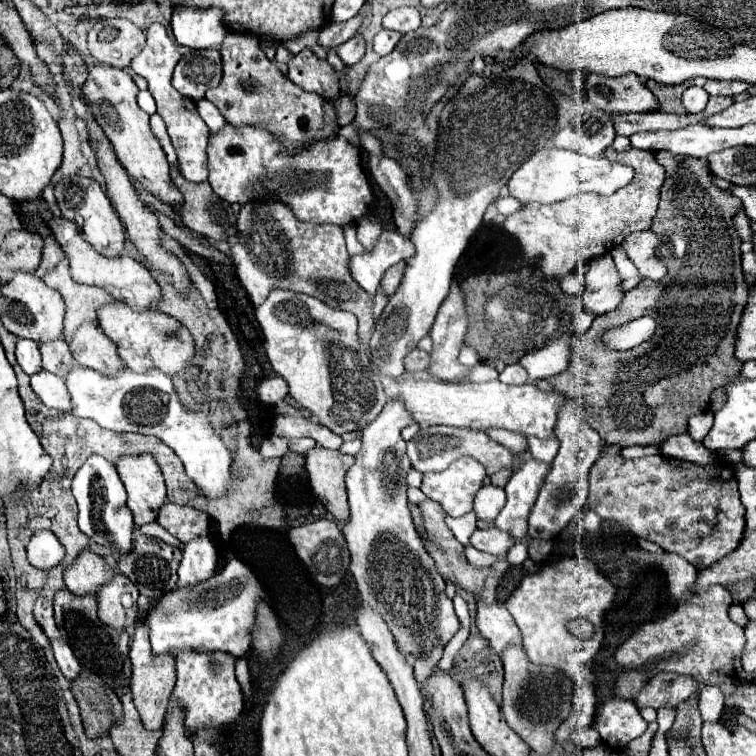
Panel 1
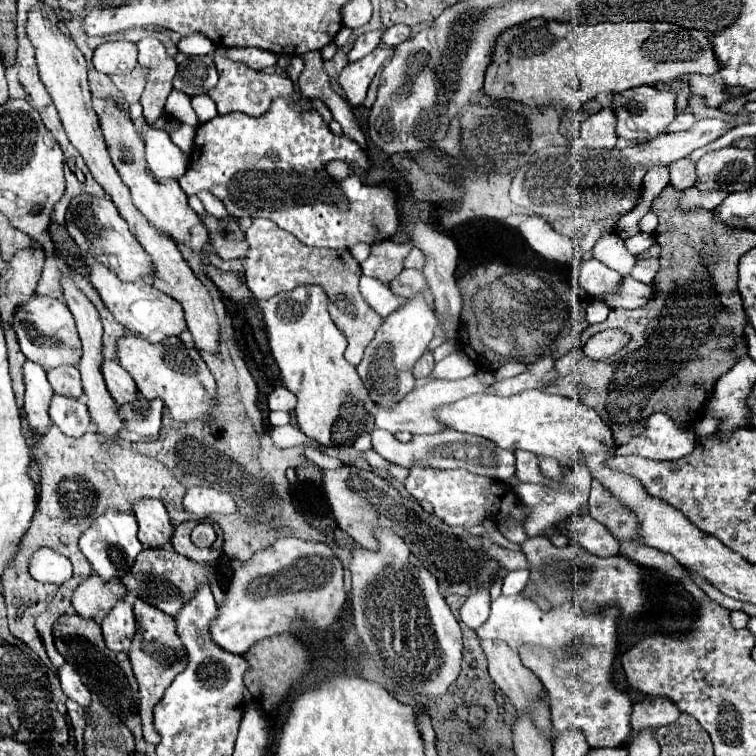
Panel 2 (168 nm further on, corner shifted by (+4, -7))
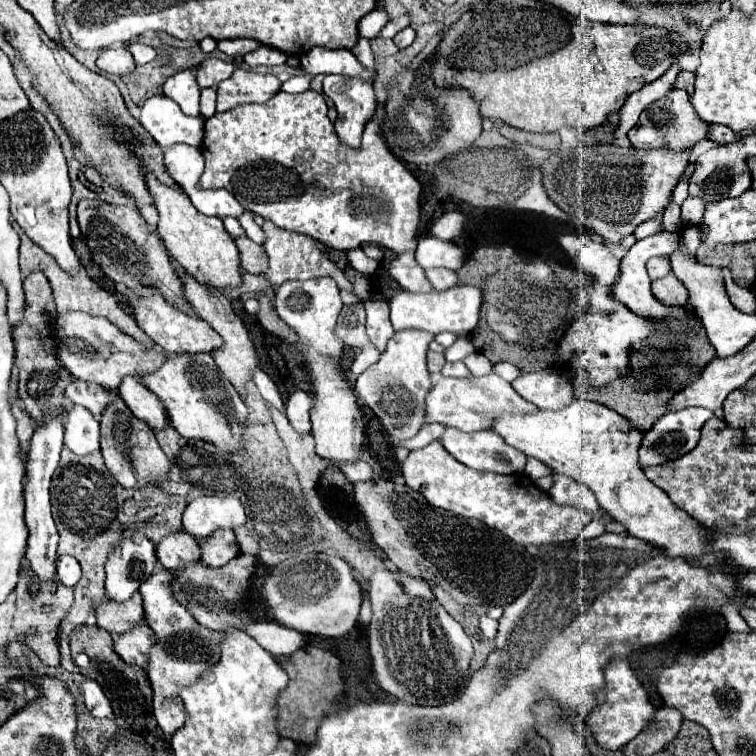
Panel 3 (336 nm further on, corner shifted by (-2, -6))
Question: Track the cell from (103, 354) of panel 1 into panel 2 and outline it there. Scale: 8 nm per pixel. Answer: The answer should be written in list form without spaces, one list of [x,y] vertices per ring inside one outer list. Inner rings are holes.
[[[104,360],[102,362],[102,374],[106,380],[108,392],[112,394],[116,404],[130,404],[138,398],[138,388],[136,388],[132,376],[118,362]]]

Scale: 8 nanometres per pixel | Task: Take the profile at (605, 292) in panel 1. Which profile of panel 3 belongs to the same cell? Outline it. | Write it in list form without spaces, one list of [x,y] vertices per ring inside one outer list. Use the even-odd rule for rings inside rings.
[[[674,273],[652,281],[652,291],[654,297],[662,303],[662,305],[688,305],[688,291],[686,287],[674,277]]]

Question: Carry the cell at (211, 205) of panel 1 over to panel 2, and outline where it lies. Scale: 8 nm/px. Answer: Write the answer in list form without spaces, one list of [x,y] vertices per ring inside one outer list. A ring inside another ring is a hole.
[[[206,216],[202,220],[210,232],[210,242],[216,248],[216,254],[220,258],[234,260],[234,258],[246,256],[248,242],[246,242],[246,236],[236,222],[216,220],[214,216]]]

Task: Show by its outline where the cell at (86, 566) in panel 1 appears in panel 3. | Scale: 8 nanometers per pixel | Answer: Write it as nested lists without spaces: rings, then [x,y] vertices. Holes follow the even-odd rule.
[[[138,591],[126,603],[114,603],[112,599],[104,599],[94,607],[94,613],[98,627],[106,629],[108,633],[124,633],[132,625],[144,621],[144,609]]]

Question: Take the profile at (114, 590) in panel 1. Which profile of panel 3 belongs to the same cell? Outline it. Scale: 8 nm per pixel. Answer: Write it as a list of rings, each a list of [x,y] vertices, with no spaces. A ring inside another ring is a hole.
[[[146,623],[132,627],[130,631],[114,637],[114,651],[126,659],[126,663],[146,667],[148,663],[148,649],[154,645],[154,631]]]

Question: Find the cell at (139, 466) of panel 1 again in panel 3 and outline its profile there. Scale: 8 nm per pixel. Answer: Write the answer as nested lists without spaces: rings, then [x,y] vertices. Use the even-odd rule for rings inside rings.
[[[172,531],[156,545],[156,557],[158,561],[170,569],[176,571],[192,561],[200,559],[198,543],[192,535],[186,535],[186,531]]]

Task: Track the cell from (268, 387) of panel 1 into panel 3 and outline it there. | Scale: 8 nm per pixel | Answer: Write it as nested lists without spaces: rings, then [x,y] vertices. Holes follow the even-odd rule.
[[[294,391],[286,401],[288,421],[300,433],[308,433],[310,431],[310,415],[308,415],[310,407],[312,407],[312,397],[306,391]]]

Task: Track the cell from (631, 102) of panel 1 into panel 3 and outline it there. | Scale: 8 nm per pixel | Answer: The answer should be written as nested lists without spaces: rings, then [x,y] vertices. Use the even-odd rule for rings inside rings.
[[[670,89],[662,99],[654,101],[648,107],[648,123],[636,125],[628,133],[628,139],[630,139],[632,147],[640,147],[640,149],[668,147],[672,151],[682,151],[688,145],[694,145],[700,139],[704,139],[706,131],[708,131],[708,123],[696,115],[696,111],[688,99],[688,93],[684,89]]]

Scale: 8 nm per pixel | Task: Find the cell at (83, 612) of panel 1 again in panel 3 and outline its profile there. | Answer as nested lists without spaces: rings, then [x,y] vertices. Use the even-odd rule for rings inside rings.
[[[96,625],[76,627],[70,635],[70,649],[72,659],[76,659],[80,667],[80,673],[88,679],[94,679],[102,687],[102,691],[106,691],[106,697],[112,703],[120,729],[128,729],[138,735],[156,729],[156,719],[152,715],[152,689],[146,671],[138,665],[128,665],[120,659],[120,655],[112,649],[112,637],[106,629],[100,629]]]

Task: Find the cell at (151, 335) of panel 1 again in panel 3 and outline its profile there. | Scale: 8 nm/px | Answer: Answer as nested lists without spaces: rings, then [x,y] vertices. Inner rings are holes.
[[[210,353],[198,355],[166,355],[162,367],[142,375],[142,383],[162,401],[172,427],[186,439],[204,439],[216,443],[224,451],[236,451],[242,441],[242,423],[246,421],[246,405],[238,391],[216,367]]]

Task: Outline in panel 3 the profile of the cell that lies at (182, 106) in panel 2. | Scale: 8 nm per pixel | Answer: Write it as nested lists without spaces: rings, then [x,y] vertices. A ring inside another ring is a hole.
[[[186,69],[168,77],[168,81],[164,83],[164,95],[176,101],[186,115],[190,117],[200,115],[200,107],[198,107],[200,87],[194,79],[194,69]]]

